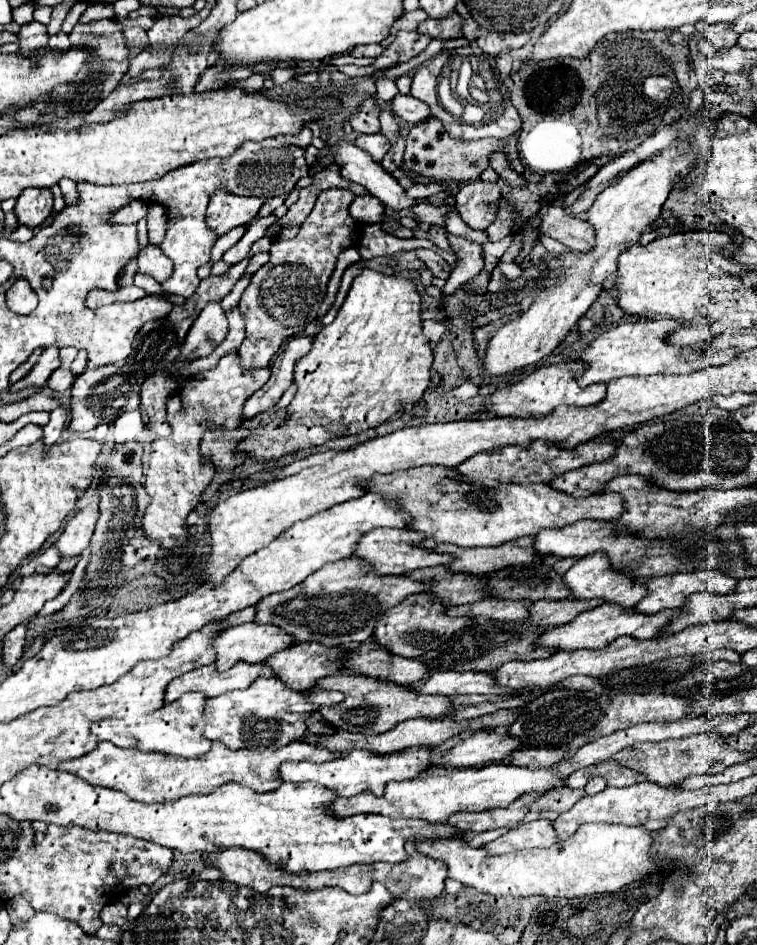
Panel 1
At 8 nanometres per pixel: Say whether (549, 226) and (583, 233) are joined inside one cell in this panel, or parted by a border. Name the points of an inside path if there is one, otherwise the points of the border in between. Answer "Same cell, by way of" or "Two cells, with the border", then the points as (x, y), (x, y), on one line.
Same cell, by way of (566, 229)

